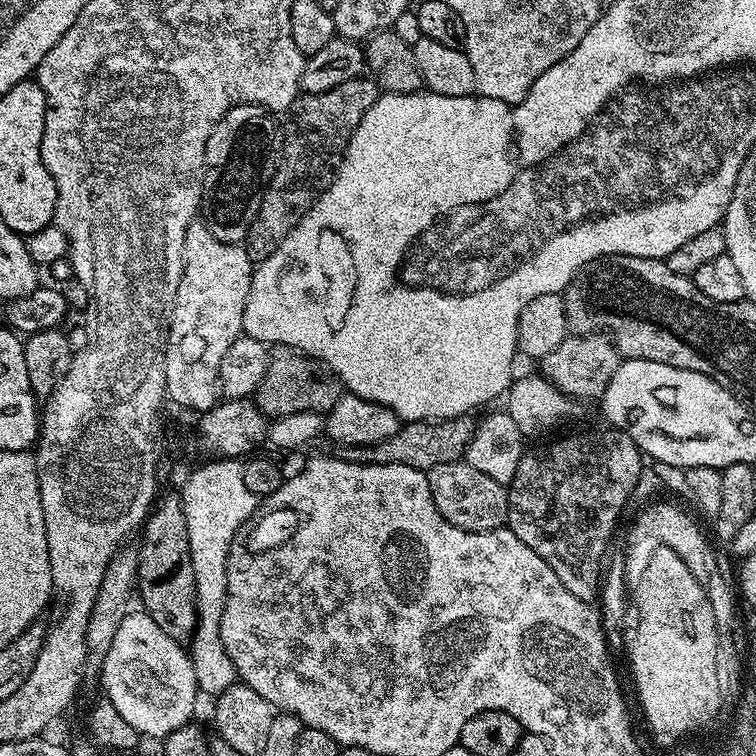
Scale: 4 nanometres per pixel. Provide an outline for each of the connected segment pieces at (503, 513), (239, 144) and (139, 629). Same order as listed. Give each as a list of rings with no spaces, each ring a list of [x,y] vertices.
[[[463,459],[429,468],[427,474],[434,506],[438,506],[446,522],[467,532],[489,532],[505,527],[508,518],[508,489],[505,485],[494,482],[494,478],[482,474],[482,470],[474,470],[474,466]]]
[[[239,104],[236,108],[231,108],[225,116],[219,120],[214,126],[214,130],[210,134],[210,138],[206,142],[206,154],[204,155],[204,195],[203,199],[206,203],[203,205],[202,212],[206,217],[207,223],[210,225],[212,233],[216,238],[227,244],[240,244],[248,239],[248,228],[254,222],[254,218],[258,214],[258,206],[261,198],[264,197],[264,189],[268,187],[269,179],[273,172],[276,171],[276,165],[280,159],[280,146],[282,143],[282,128],[278,123],[277,117],[268,109],[258,106],[257,104]]]
[[[143,610],[129,611],[118,626],[118,634],[114,634],[114,642],[110,642],[110,650],[104,659],[103,680],[103,695],[114,706],[114,710],[118,710],[118,714],[122,714],[122,718],[126,718],[126,722],[130,722],[130,726],[140,732],[141,737],[169,736],[171,732],[178,730],[178,726],[193,719],[192,711],[196,708],[198,685],[191,655],[181,641],[170,638],[170,634],[166,634],[166,630],[162,630],[158,622],[154,622],[154,618],[150,618]]]

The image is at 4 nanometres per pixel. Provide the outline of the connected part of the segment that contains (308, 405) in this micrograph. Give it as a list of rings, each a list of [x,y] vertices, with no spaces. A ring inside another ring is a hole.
[[[278,344],[268,353],[266,374],[255,390],[254,403],[266,418],[300,418],[305,414],[326,414],[341,394],[340,381],[320,361],[305,356],[297,348]]]

